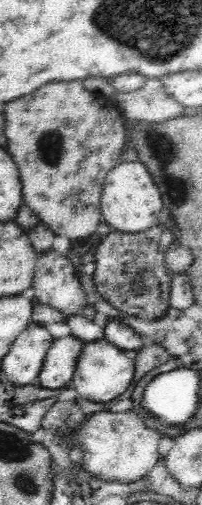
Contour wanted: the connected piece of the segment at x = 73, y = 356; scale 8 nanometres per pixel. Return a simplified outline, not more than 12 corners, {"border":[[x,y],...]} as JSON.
{"border":[[54,339],[35,384],[55,393],[70,382],[83,343]]}

